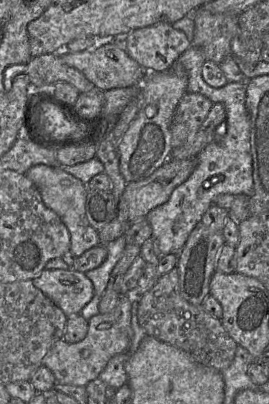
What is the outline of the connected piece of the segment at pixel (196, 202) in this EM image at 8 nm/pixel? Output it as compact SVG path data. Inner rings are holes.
M190 45L175 62L187 74L187 93L200 93L214 104L222 104L226 111L224 135L202 149L195 157L196 166L189 178L177 186L168 201L147 216L146 220L152 228L152 238L157 242L162 254L179 255L191 232L202 221L203 215L220 194L252 196L253 167L250 147L250 116L247 111L246 82L228 82L225 86L215 88L208 85L202 77L202 66L205 62L200 48Z

